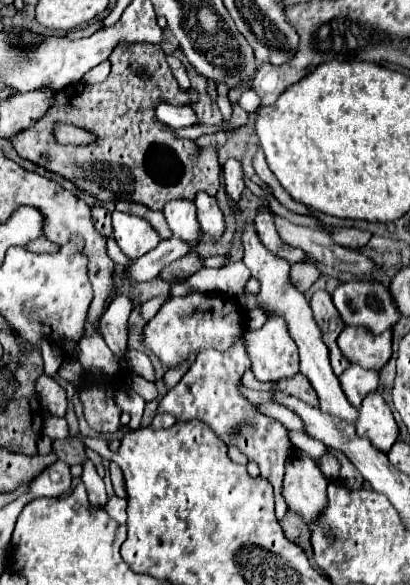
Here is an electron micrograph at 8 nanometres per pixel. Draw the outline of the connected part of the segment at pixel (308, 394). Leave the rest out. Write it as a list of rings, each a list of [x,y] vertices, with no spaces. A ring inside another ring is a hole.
[[[297,373],[295,377],[289,377],[289,379],[279,379],[277,381],[277,389],[287,393],[287,395],[293,395],[297,399],[303,399],[305,403],[311,403],[311,405],[319,405],[319,399],[315,395],[315,389],[311,387],[309,379],[301,373]]]

